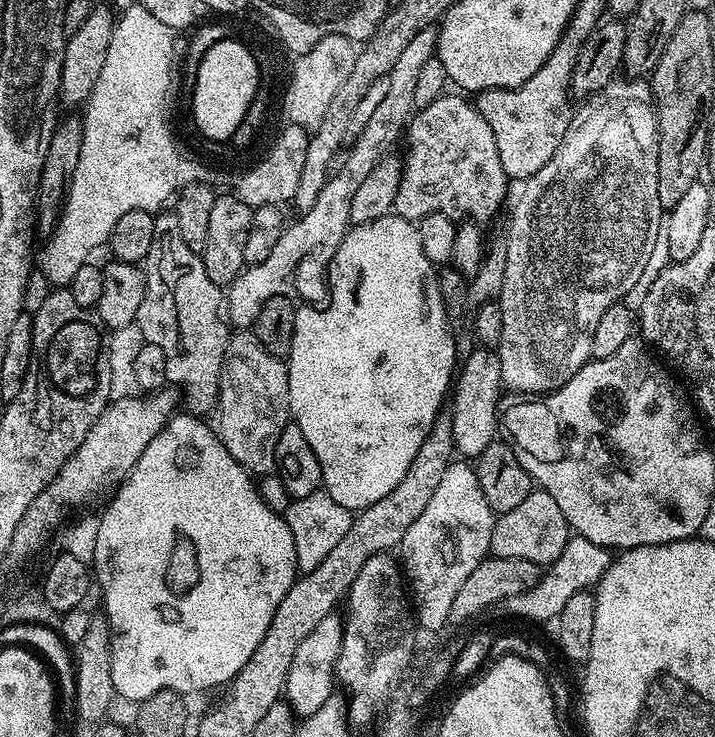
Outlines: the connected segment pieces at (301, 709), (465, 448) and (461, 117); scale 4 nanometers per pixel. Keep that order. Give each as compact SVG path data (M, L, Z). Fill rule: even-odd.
M333 610L310 630L306 638L302 638L297 652L294 654L294 662L290 662L290 670L286 674L283 695L286 703L292 707L297 717L305 718L314 714L316 710L328 698L334 695L334 679L336 677L336 663L338 654L342 650L344 641L344 617L339 611Z
M473 347L459 365L458 375L454 380L456 409L451 409L450 415L452 417L452 443L455 451L459 455L460 452L464 455L461 457L478 457L482 454L482 450L486 450L486 446L490 446L492 440L497 439L498 409L502 404L500 392L502 393L503 382L500 353L491 347Z
M439 96L425 108L419 109L406 125L408 153L402 156L400 185L394 209L395 215L404 220L419 222L426 214L446 214L453 218L467 217L472 222L485 222L499 214L508 196L510 181L506 170L502 170L502 158L498 158L498 142L494 142L494 130L490 130L490 122L482 118L475 103L460 96Z

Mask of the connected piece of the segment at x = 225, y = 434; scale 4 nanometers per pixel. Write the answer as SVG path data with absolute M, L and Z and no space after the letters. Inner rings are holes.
M252 330L233 331L222 355L224 366L220 369L218 397L220 441L253 477L271 476L276 471L278 438L282 438L282 430L290 422L287 363L267 352Z

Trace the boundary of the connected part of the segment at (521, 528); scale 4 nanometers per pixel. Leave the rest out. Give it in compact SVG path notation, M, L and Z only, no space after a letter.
M534 490L522 501L522 506L514 506L514 510L501 512L495 517L490 534L490 552L498 558L518 558L549 566L562 554L569 537L570 529L558 502L554 502L548 492Z

